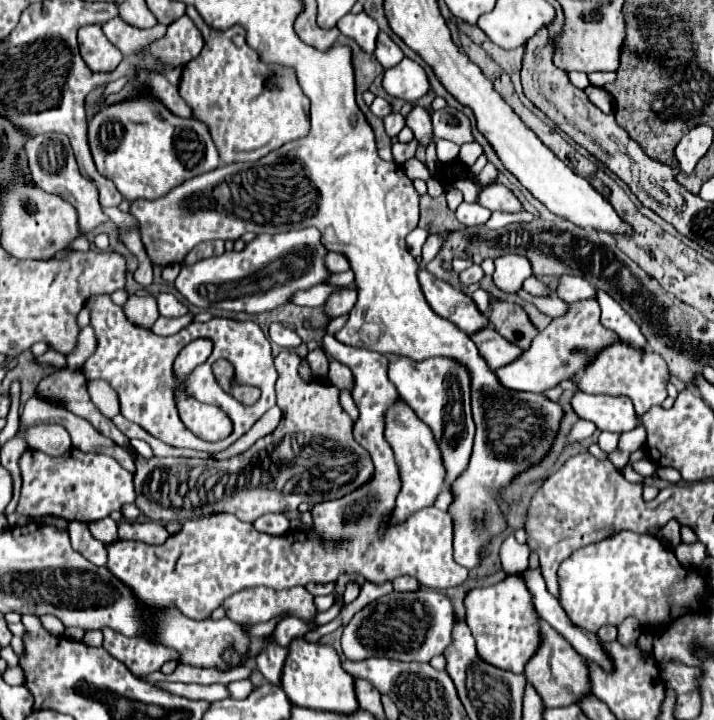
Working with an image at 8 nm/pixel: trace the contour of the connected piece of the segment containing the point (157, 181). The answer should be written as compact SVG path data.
M143 89L143 97L137 97L137 101L123 101L123 105L111 105L111 109L103 109L103 113L97 113L87 123L87 139L97 171L105 179L113 181L127 201L163 197L183 181L219 167L219 153L207 125L195 119L181 119L173 113L167 113L167 109L159 105L159 101L153 101L147 89Z

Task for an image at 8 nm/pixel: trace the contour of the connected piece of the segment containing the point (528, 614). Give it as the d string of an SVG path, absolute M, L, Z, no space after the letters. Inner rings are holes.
M509 575L501 583L473 589L465 599L465 607L479 657L497 669L523 673L525 663L539 647L539 617L533 611L531 593L521 575Z

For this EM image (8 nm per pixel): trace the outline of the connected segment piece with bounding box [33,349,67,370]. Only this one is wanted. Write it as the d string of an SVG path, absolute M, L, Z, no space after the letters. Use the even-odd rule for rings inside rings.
M49 350L45 354L37 356L34 358L34 363L43 363L43 364L50 364L52 365L56 370L66 368L66 358L64 355L61 355L61 353L57 353L54 350Z

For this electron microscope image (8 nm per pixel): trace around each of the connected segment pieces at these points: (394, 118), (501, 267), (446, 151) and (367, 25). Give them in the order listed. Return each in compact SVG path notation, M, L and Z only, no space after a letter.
M391 113L383 121L385 121L385 129L387 129L389 137L397 137L399 131L405 127L405 121L403 121L403 117L399 113Z
M503 255L495 259L493 283L505 293L517 293L523 281L531 277L531 263L523 255Z
M439 139L437 141L437 157L441 163L455 163L459 157L459 145Z
M349 13L347 17L343 17L343 21L339 21L337 29L343 35L347 35L349 39L353 39L365 53L373 53L375 51L375 41L377 41L379 27L365 13L359 13L359 15Z

